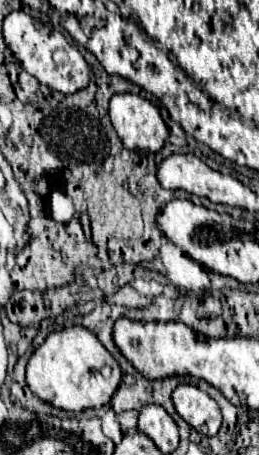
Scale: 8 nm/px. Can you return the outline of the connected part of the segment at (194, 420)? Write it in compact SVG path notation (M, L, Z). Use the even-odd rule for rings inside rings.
M180 384L172 392L172 402L176 412L202 436L214 436L220 430L220 408L204 390L192 384Z

